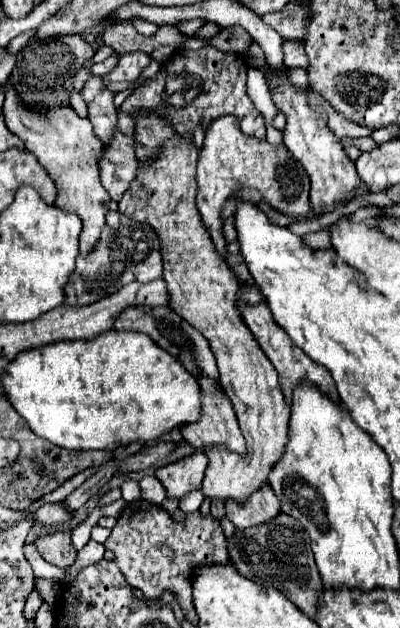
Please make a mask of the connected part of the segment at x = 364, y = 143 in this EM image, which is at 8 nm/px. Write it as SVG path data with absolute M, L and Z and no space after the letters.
M343 137L340 139L340 143L342 146L354 145L358 147L361 151L365 151L365 149L371 149L371 147L375 147L375 141L371 141L369 137L361 137L361 138L350 138Z

